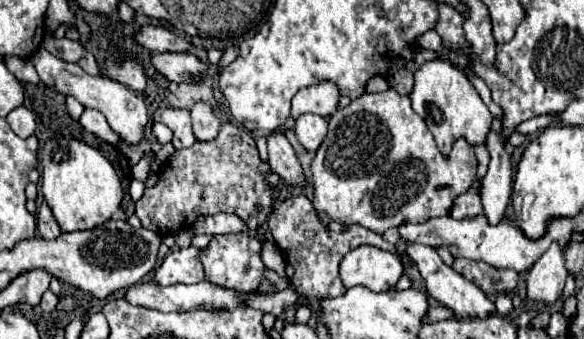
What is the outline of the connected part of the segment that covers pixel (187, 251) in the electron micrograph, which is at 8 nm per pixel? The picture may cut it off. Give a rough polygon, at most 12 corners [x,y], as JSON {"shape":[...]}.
{"shape":[[199,249],[171,251],[155,271],[155,283],[205,279]]}

